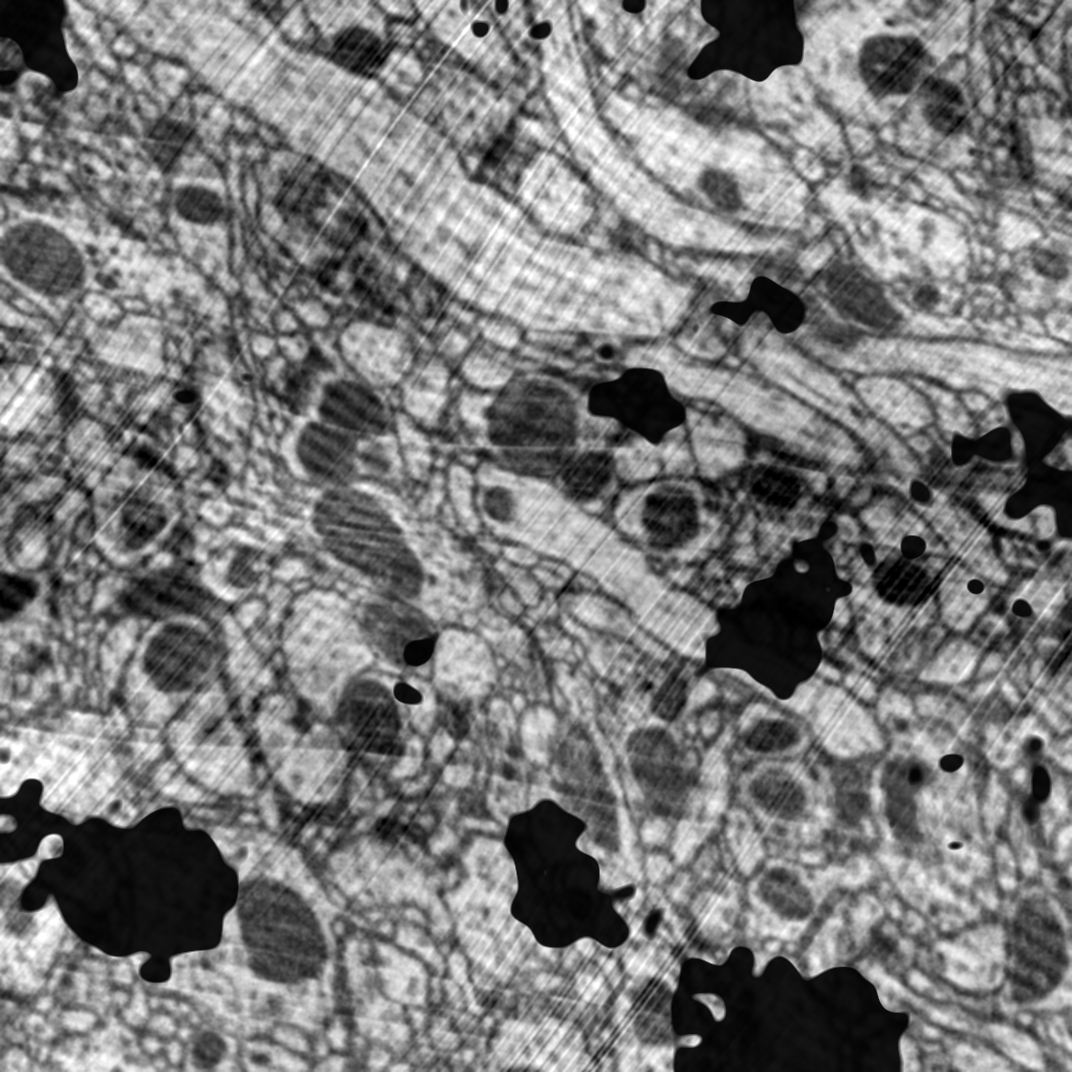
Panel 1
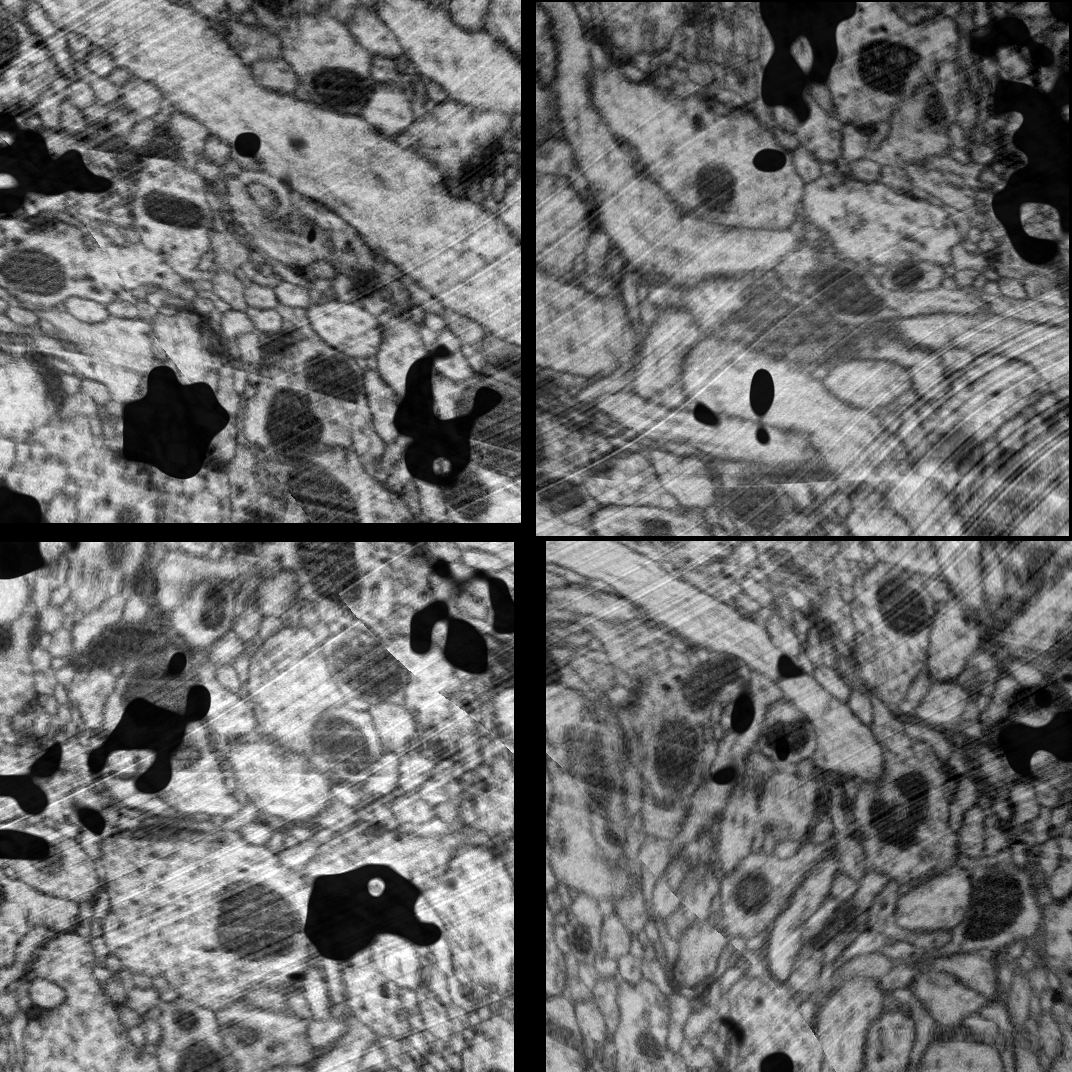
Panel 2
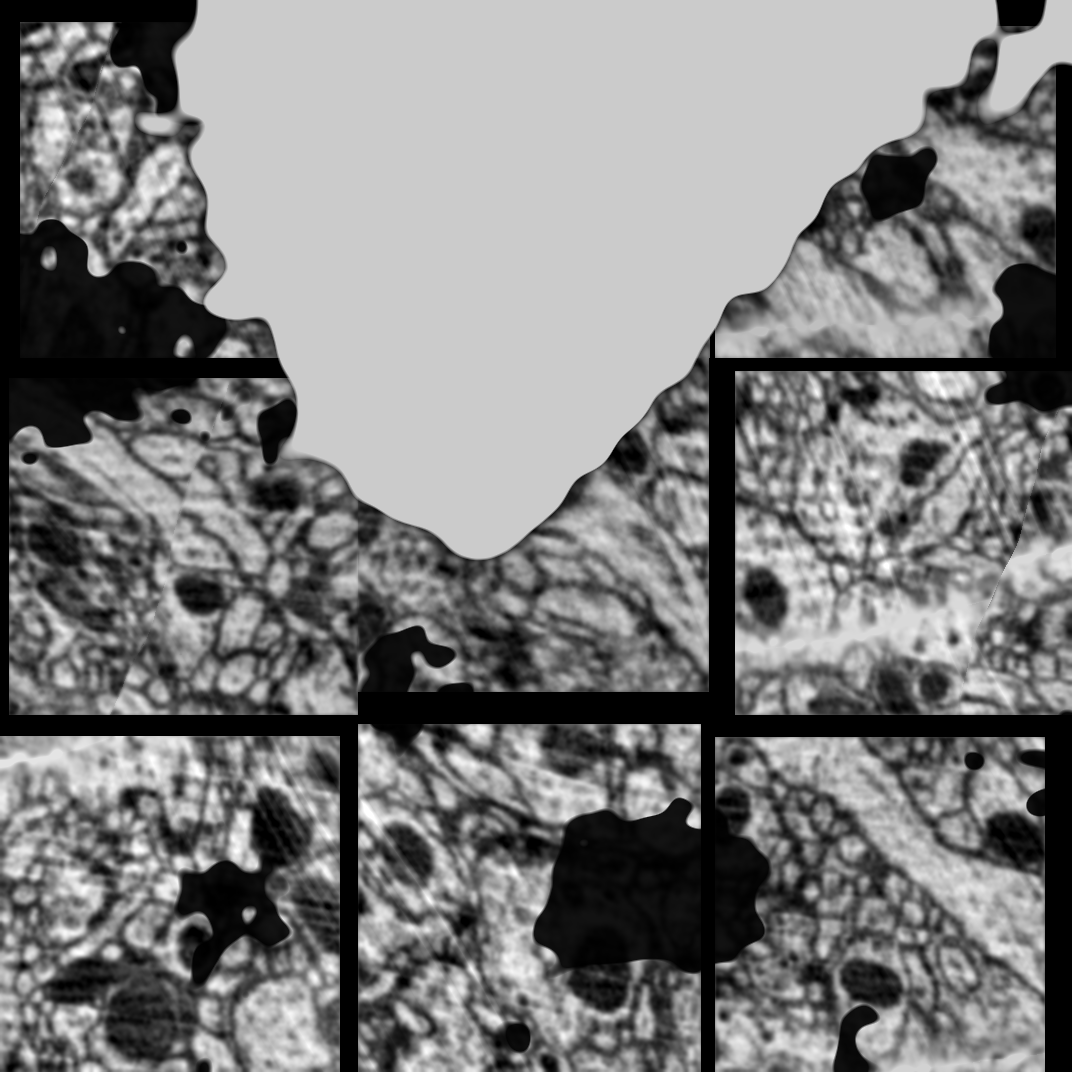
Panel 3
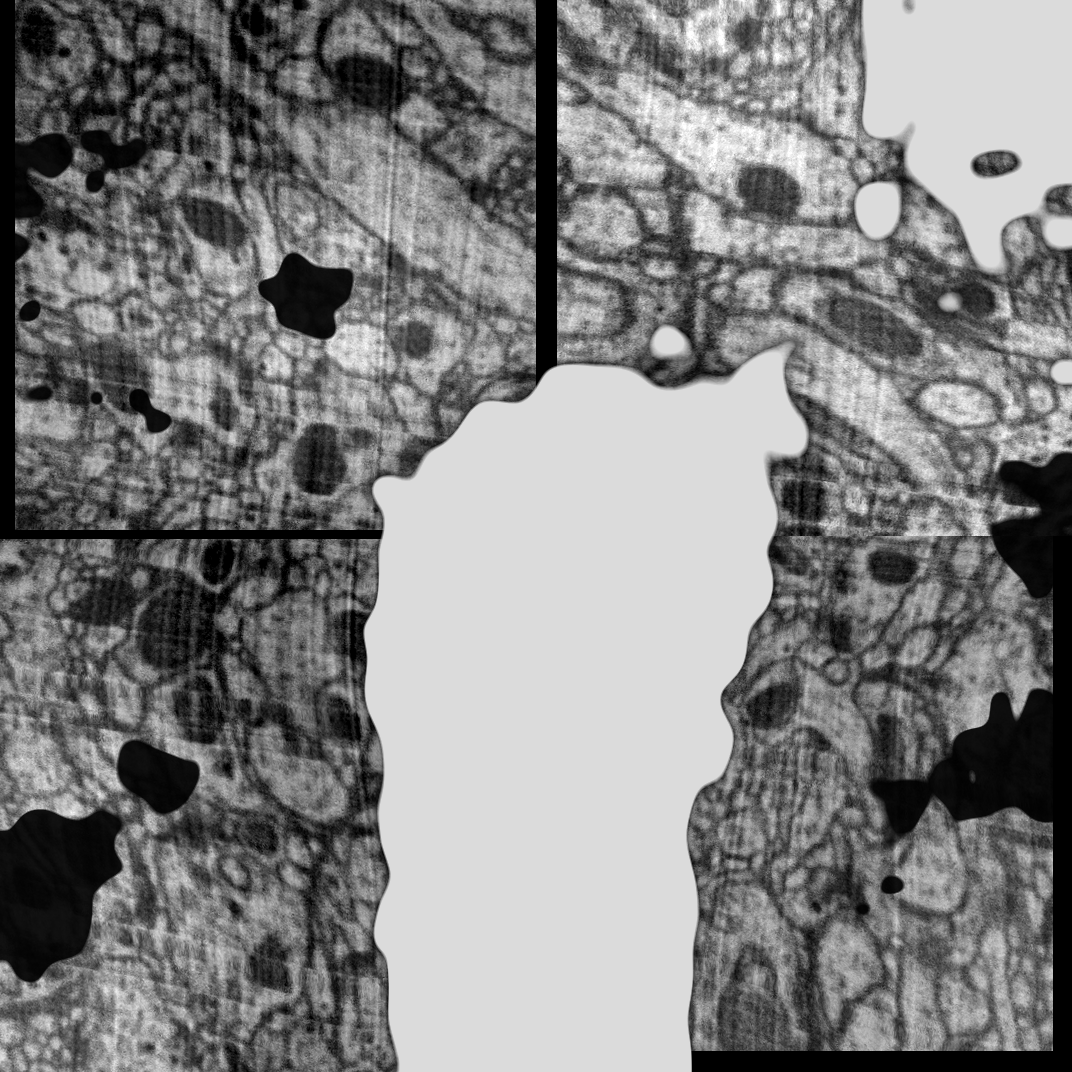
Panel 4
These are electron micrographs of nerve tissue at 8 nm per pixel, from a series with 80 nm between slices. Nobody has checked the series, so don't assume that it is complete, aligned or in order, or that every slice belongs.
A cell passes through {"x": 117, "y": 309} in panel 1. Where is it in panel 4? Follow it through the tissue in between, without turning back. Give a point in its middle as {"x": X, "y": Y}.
{"x": 100, "y": 319}

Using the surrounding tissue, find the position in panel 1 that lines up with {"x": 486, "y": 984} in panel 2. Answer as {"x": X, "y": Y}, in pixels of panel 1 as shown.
{"x": 506, "y": 983}

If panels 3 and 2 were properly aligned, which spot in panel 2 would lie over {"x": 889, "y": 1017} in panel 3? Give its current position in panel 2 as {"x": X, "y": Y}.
{"x": 196, "y": 239}

